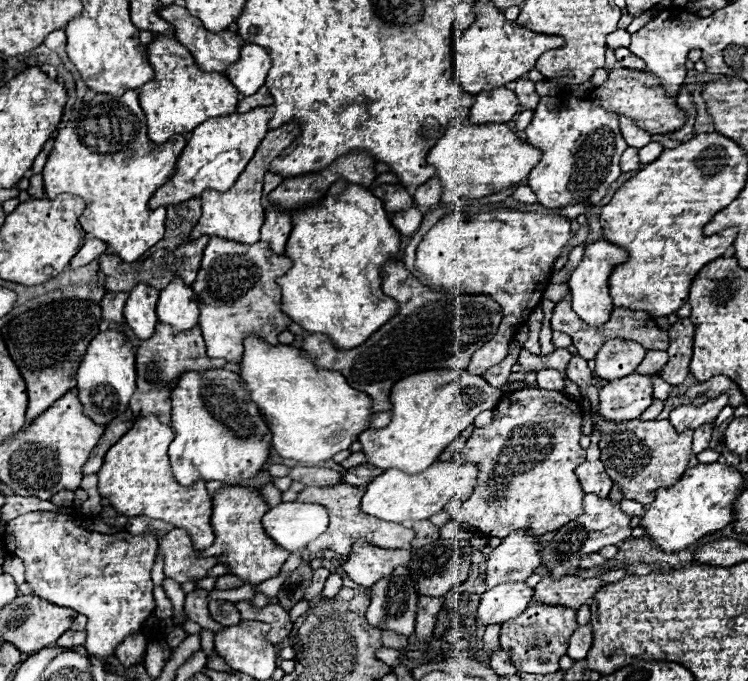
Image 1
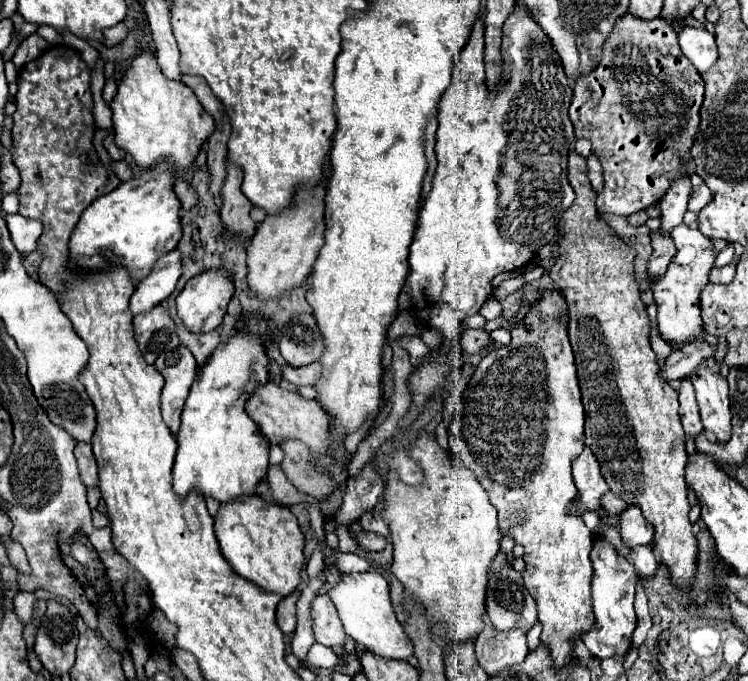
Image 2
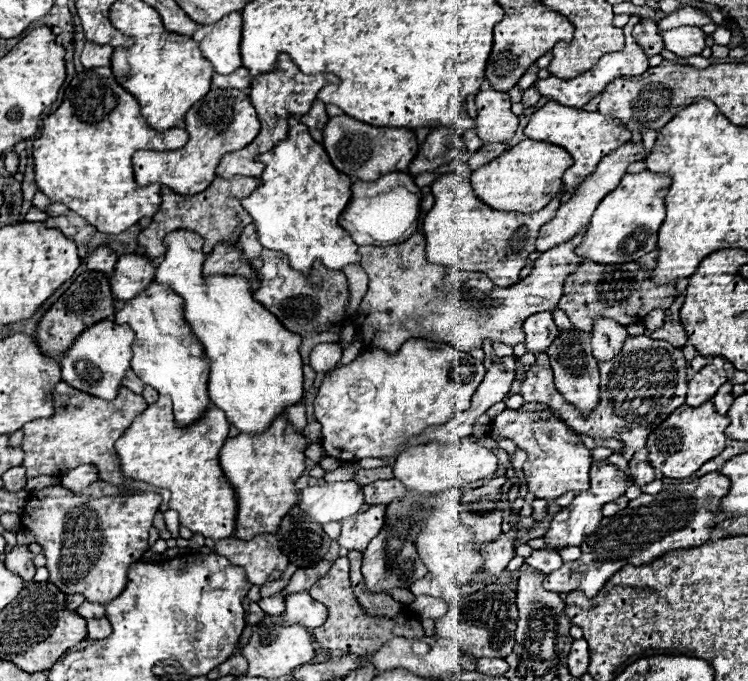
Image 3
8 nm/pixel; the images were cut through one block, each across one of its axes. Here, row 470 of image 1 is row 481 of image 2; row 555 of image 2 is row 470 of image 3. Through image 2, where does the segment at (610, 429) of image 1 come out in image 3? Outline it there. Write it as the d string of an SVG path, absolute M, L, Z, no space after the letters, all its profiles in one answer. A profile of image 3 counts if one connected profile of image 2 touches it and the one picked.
M706 402L698 408L690 408L684 404L678 410L674 410L674 414L670 414L670 418L666 418L666 422L662 422L662 426L658 426L658 430L654 430L648 436L646 440L648 462L652 464L654 470L660 470L668 478L688 478L704 462L708 462L710 458L718 456L724 450L726 446L724 430L728 424L730 424L728 416L718 414L712 402Z

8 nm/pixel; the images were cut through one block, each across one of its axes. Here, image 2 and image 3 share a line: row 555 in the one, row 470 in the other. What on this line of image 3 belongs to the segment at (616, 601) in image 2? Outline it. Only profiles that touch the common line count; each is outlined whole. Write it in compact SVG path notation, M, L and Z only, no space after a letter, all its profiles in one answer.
M602 460L602 462L594 462L592 470L590 470L590 488L582 494L578 494L570 506L562 508L554 520L550 522L548 534L544 534L544 542L546 542L546 550L552 552L560 552L566 546L580 546L584 542L584 538L594 532L594 528L598 526L598 522L602 520L602 506L608 502L614 502L616 498L624 496L626 492L626 476L624 472L620 472L614 464Z

